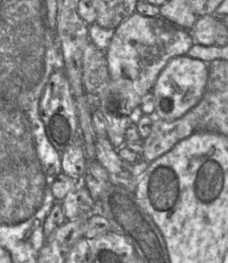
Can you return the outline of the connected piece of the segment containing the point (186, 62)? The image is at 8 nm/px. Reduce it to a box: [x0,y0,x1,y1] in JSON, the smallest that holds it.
[153,54,208,121]

